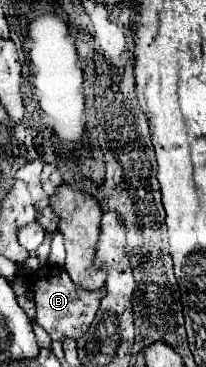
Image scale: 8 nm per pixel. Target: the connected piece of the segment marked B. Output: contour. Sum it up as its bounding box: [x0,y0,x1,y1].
[28,266,106,340]

